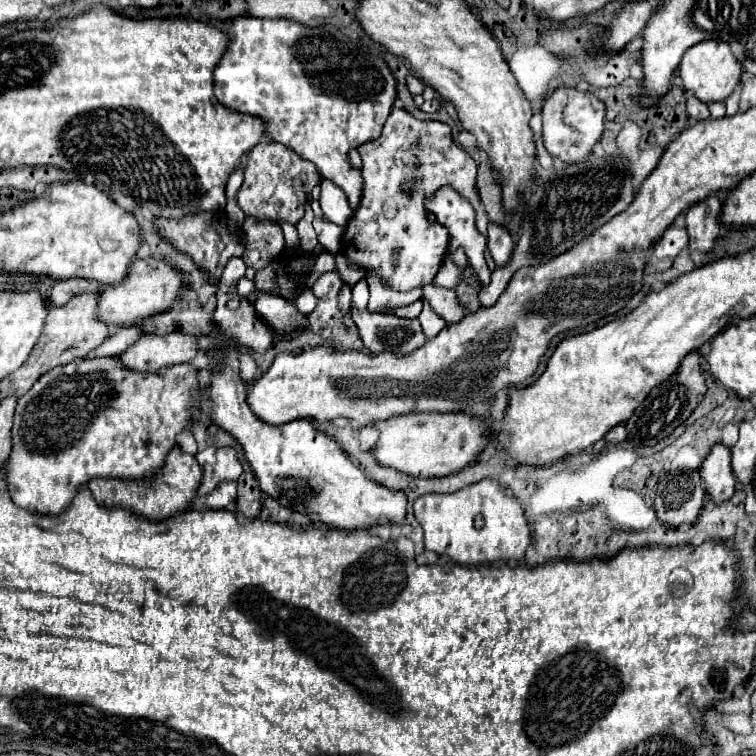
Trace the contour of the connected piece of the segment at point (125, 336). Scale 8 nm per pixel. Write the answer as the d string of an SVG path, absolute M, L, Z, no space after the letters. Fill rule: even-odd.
M108 327L108 329L110 329L110 335L104 339L102 345L96 347L96 351L92 349L92 353L88 353L88 359L110 357L110 353L118 355L142 337L142 331L136 327Z

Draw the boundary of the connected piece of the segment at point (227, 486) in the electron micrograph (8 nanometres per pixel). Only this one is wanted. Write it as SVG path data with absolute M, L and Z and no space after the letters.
M226 481L220 483L212 493L208 493L206 505L210 509L224 509L230 503L234 503L234 499L236 499L236 481Z

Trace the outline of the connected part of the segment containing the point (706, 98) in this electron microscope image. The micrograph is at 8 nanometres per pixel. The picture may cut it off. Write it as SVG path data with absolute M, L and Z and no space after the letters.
M702 41L700 45L694 45L688 49L680 61L678 73L682 77L682 83L686 89L690 89L700 101L712 103L712 101L724 101L734 87L740 83L740 63L736 55L730 51L728 43L722 41Z

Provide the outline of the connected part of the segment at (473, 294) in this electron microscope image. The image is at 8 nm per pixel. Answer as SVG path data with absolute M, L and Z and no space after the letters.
M460 283L458 285L458 289L456 289L456 295L458 295L458 299L462 301L462 305L468 309L468 311L476 311L476 309L480 309L480 301L478 301L478 289L474 289L474 287L470 287L468 283Z

